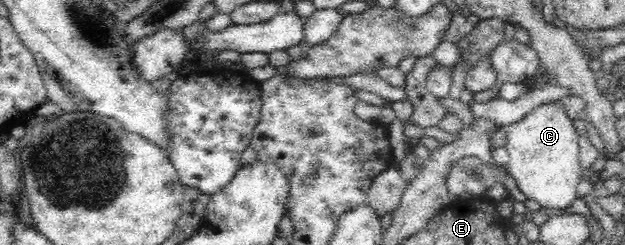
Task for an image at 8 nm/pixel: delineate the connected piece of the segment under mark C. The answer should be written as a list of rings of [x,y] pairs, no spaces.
[[[556,103],[540,106],[508,129],[509,162],[506,165],[518,190],[541,208],[566,209],[578,196],[576,186],[582,180],[577,129],[565,110]]]

